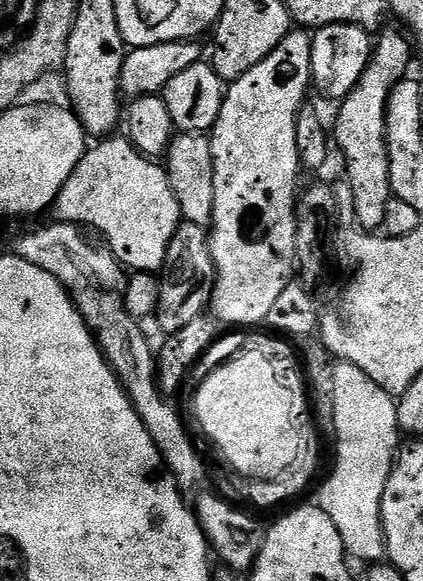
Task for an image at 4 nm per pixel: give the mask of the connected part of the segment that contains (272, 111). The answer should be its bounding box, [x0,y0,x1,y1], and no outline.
[210,31,312,327]

